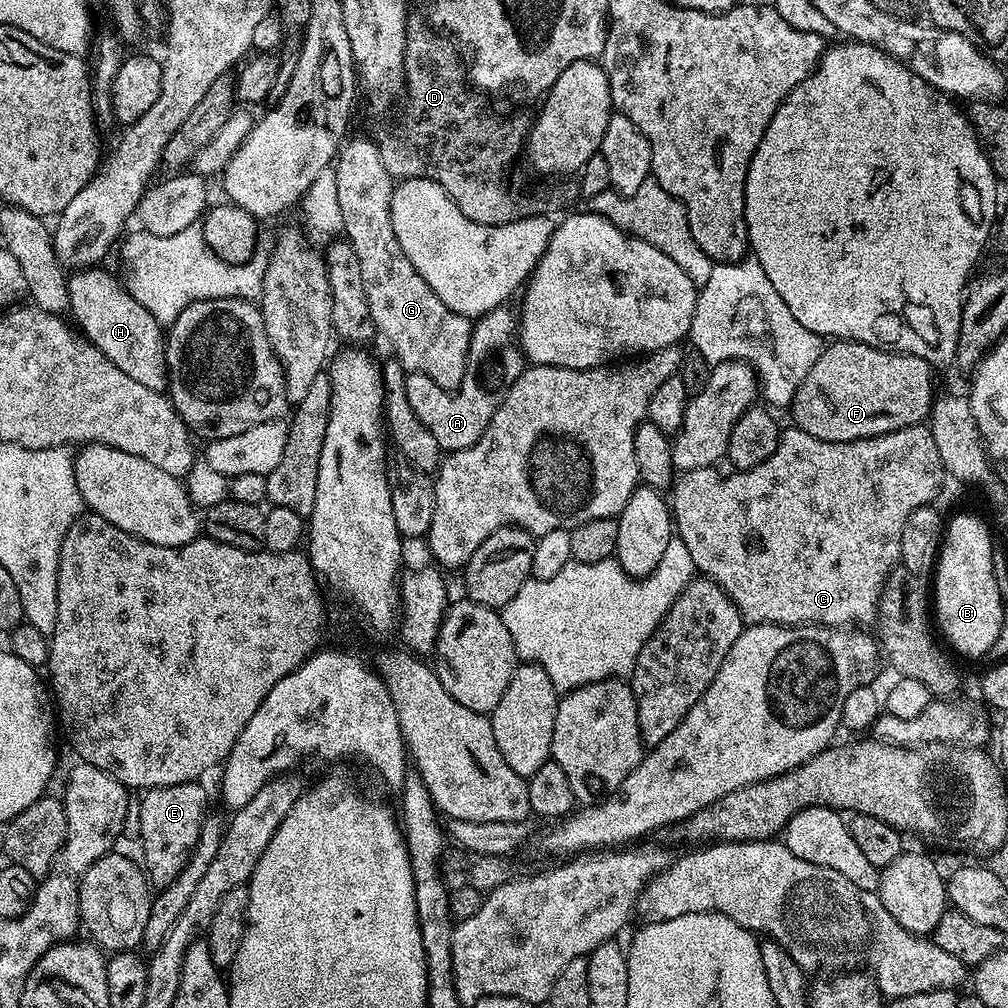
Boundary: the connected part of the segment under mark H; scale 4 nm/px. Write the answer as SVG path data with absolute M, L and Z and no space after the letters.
M104 266L73 271L68 278L68 293L71 319L90 343L98 346L122 374L130 374L138 386L164 392L168 387L168 363L164 353L166 332L161 321L150 314L148 305L135 300L127 287L121 281L119 284Z

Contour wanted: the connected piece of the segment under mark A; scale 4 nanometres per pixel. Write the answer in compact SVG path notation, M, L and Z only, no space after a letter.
M501 306L479 317L475 321L468 364L464 368L464 377L459 388L449 390L438 386L438 382L430 382L426 374L407 373L404 377L406 399L414 414L418 414L418 422L434 434L438 446L445 453L466 450L466 446L474 446L478 438L490 426L490 418L494 418L494 410L502 402L502 398L514 386L514 382L526 367L526 357L520 351L517 340L518 316L511 307Z

